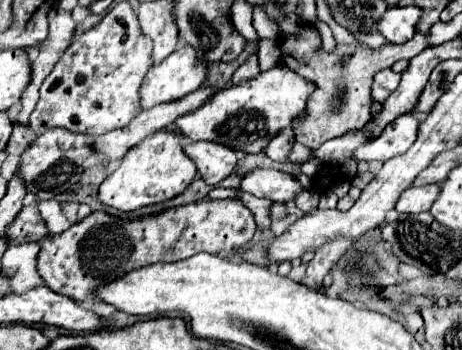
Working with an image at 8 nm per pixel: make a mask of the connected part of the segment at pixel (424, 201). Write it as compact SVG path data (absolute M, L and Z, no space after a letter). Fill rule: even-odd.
M424 185L424 187L410 187L406 189L400 199L396 201L394 209L398 213L422 213L422 211L428 211L428 207L432 207L434 199L436 199L436 191L438 191L438 185Z

